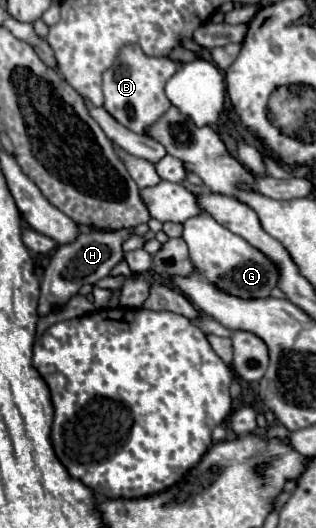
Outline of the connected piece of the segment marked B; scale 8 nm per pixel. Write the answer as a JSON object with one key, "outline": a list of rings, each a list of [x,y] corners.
{"outline":[[[129,44],[123,46],[115,64],[103,74],[103,94],[105,94],[105,110],[129,130],[141,134],[147,126],[157,122],[159,116],[167,112],[171,102],[167,100],[163,88],[165,82],[177,72],[177,62],[163,56],[147,56],[141,46]]]}

